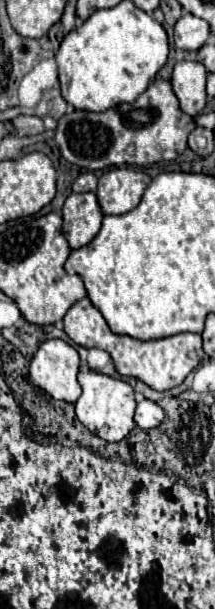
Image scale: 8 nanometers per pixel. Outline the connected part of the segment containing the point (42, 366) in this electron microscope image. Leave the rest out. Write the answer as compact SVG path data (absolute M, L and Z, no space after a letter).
M47 339L31 359L31 381L53 399L75 403L81 395L77 381L79 353L61 339Z

